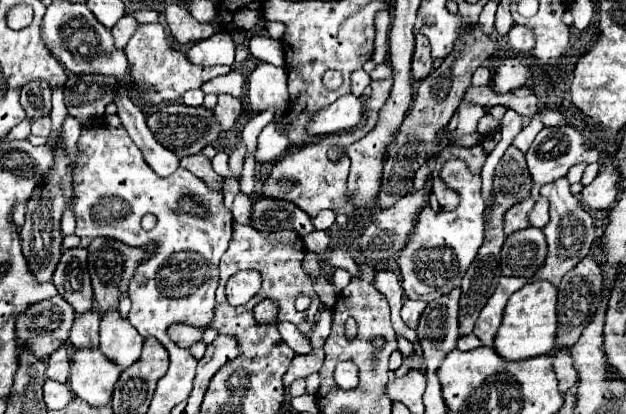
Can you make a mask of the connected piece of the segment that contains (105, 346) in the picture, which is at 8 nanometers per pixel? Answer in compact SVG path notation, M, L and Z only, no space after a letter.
M118 308L102 314L100 322L100 350L116 362L122 370L140 358L144 338L124 320Z

